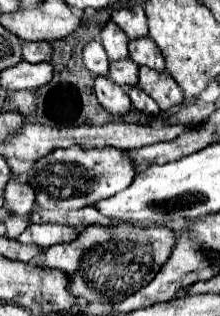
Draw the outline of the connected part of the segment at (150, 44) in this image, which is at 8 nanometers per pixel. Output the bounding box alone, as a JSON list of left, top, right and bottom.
[130,37,164,71]

